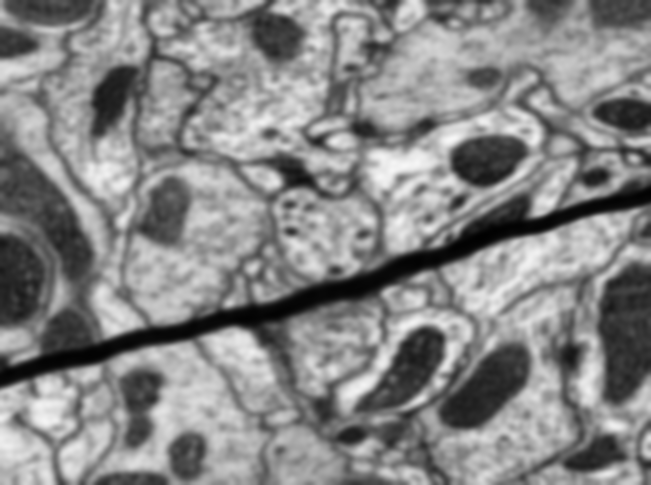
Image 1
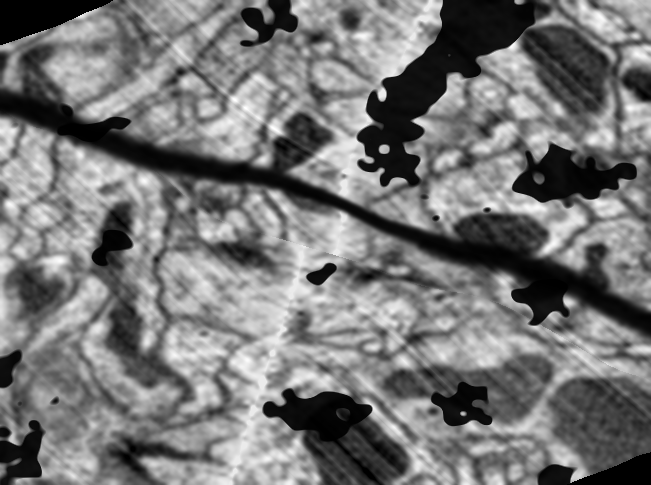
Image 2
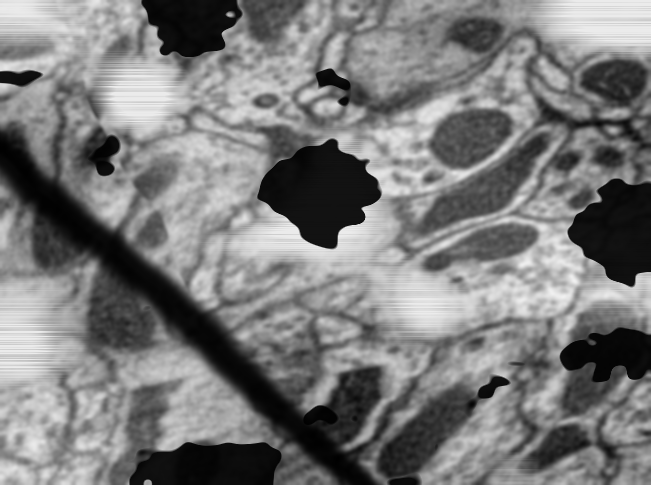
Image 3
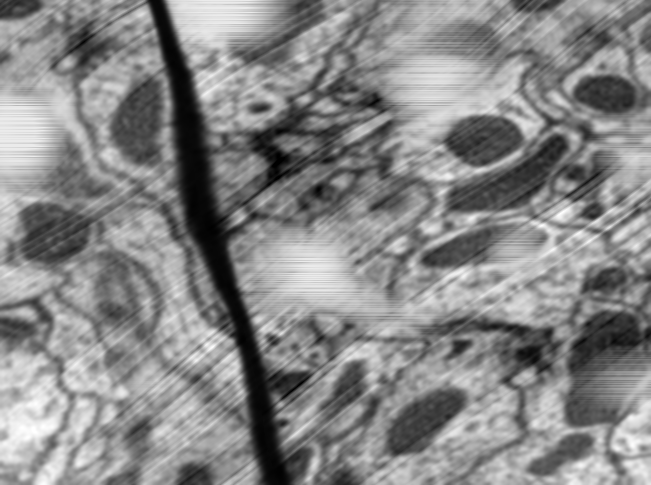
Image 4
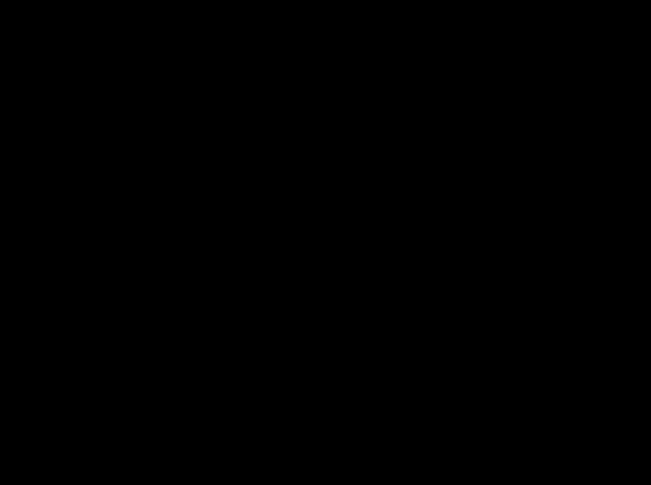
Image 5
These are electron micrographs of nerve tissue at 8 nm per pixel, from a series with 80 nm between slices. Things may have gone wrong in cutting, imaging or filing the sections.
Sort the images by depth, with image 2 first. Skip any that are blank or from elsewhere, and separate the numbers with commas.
2, 4, 3, 1

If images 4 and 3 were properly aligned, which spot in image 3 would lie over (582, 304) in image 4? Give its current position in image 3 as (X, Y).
(580, 294)

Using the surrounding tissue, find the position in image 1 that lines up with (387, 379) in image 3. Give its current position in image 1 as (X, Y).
(445, 345)

